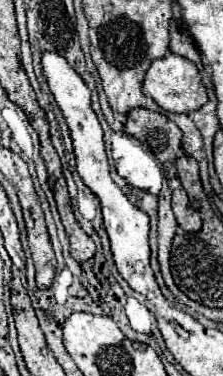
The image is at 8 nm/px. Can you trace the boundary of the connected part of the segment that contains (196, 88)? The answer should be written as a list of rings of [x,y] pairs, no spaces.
[[[171,54],[169,58],[157,58],[151,62],[145,78],[143,78],[143,94],[153,98],[167,112],[193,112],[199,110],[207,102],[207,92],[201,84],[201,74],[193,62],[183,56]]]

